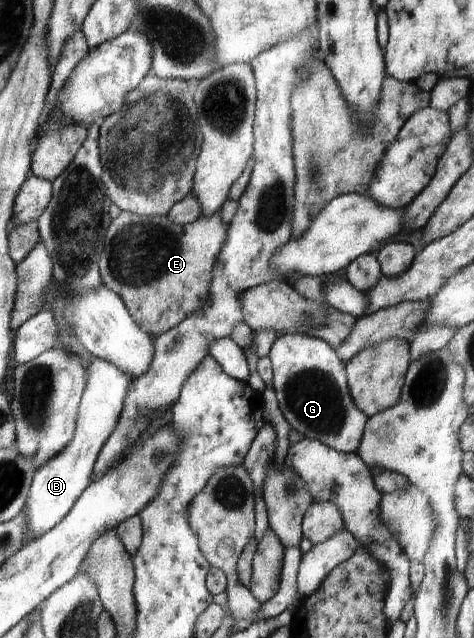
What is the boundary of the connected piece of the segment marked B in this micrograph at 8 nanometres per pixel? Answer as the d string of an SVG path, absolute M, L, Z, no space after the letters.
M95 357L95 362L91 364L91 368L88 370L88 383L83 397L82 409L79 413L78 433L75 434L75 440L71 442L71 446L67 446L67 450L63 450L63 454L59 454L59 458L53 458L53 460L47 462L47 466L43 466L41 470L38 470L34 478L34 485L31 486L30 497L26 504L27 518L29 518L29 540L27 540L27 544L31 544L33 540L43 538L45 534L49 534L51 530L65 521L86 490L94 484L95 468L98 466L103 448L114 436L119 422L122 421L123 410L126 409L127 404L126 400L130 396L131 389L134 388L135 379L114 362Z

